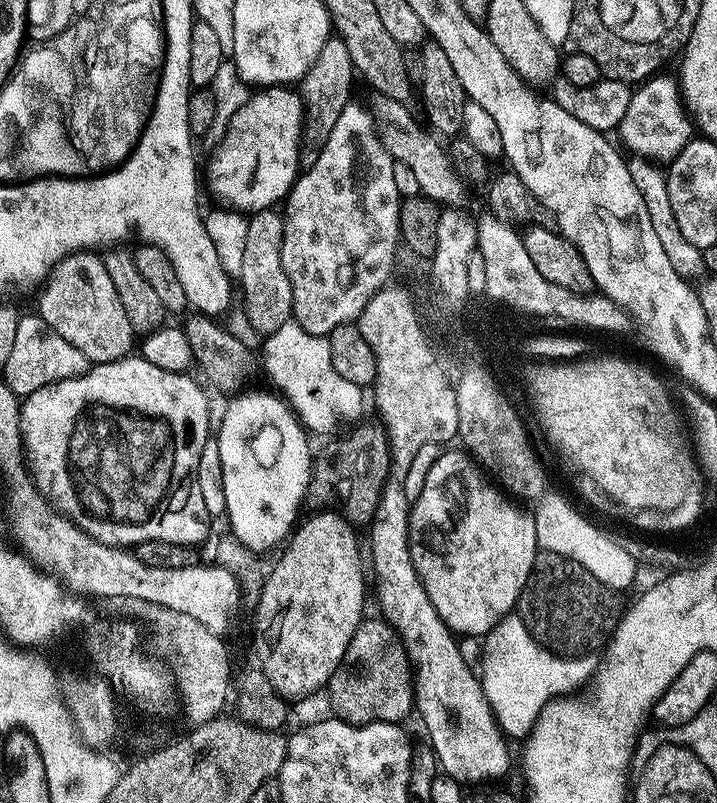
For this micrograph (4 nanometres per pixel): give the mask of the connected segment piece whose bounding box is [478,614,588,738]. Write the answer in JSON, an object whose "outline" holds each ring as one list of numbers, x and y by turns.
{"outline":[[519,614,503,616,482,640,482,651,478,661,480,685,488,699,496,723,505,737,527,737,538,713,549,700,559,697,556,688,560,684,576,684,580,676,588,672,588,664,569,664,563,656,556,656,539,644,526,630]]}

